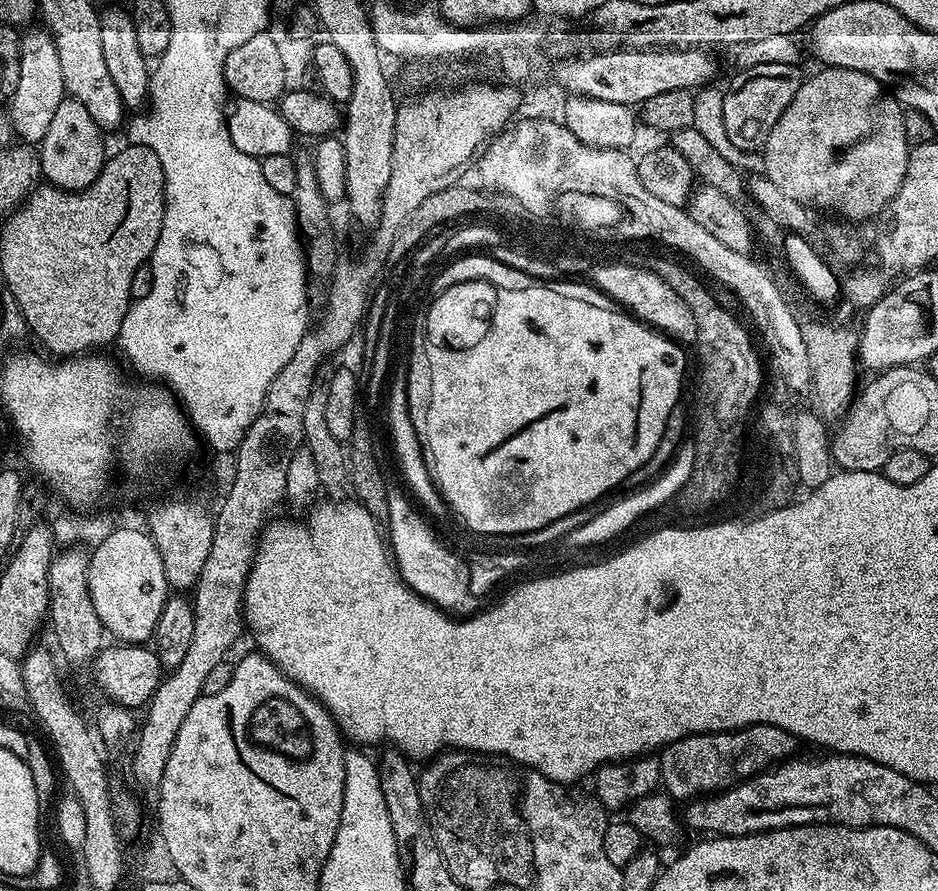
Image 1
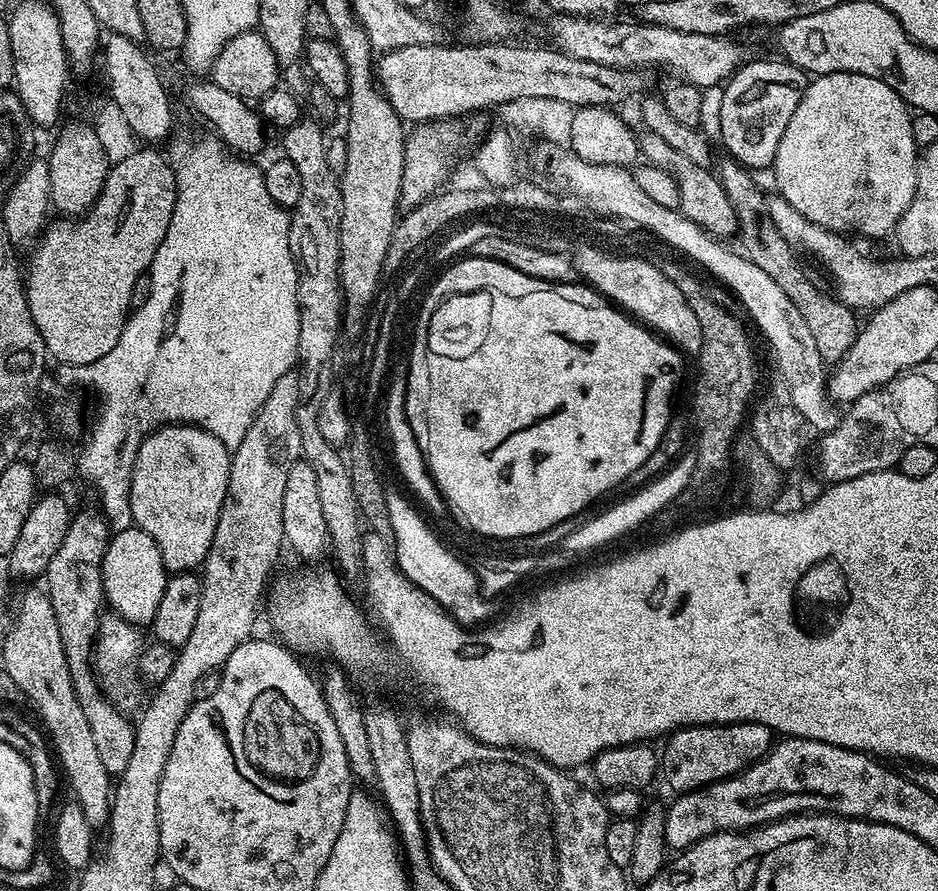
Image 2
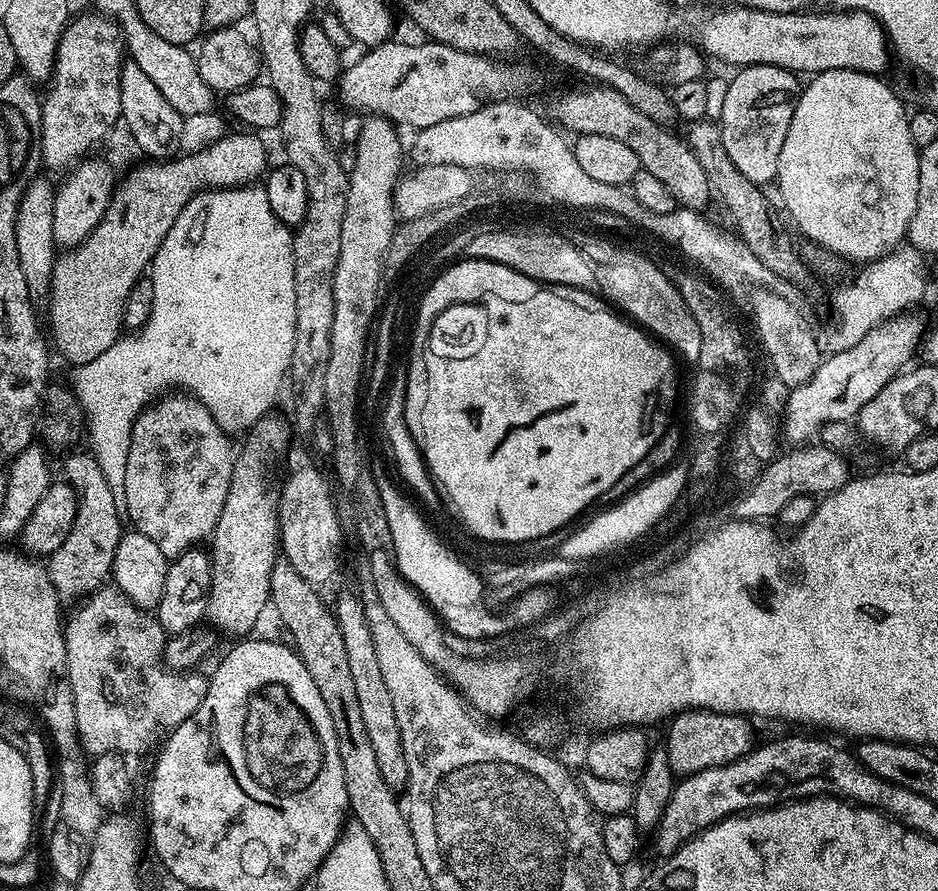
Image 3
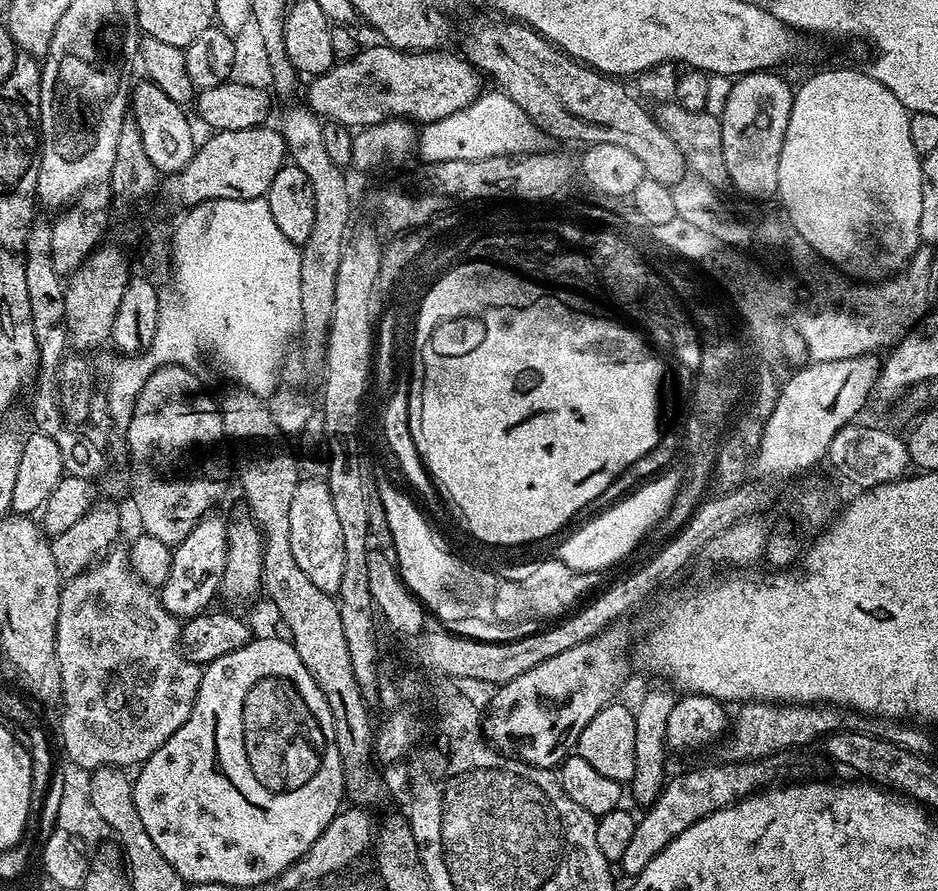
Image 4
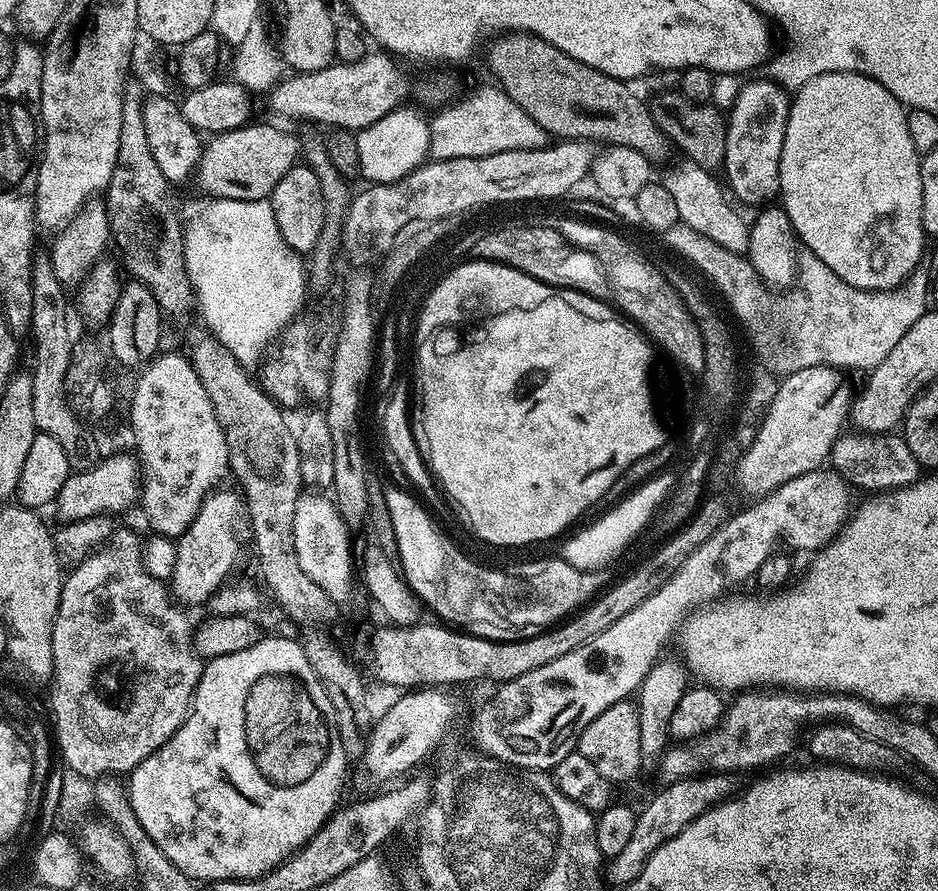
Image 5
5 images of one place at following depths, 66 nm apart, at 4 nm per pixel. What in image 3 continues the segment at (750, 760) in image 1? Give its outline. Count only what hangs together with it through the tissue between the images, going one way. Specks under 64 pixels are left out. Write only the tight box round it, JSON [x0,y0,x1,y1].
[668,710,753,777]

